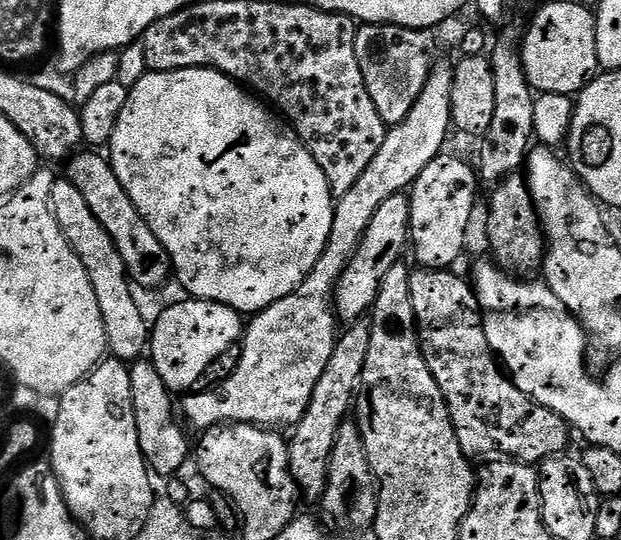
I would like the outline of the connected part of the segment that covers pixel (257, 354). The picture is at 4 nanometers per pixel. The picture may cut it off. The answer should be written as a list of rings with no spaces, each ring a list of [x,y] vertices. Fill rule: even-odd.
[[[436,63],[425,82],[425,90],[421,90],[417,102],[413,102],[413,110],[405,114],[400,124],[388,127],[385,142],[381,150],[377,150],[373,162],[369,162],[369,170],[357,178],[349,194],[338,197],[329,242],[325,242],[325,250],[321,250],[317,266],[313,266],[297,290],[250,317],[238,349],[239,361],[231,377],[224,382],[223,392],[196,391],[182,397],[181,412],[183,408],[193,427],[206,430],[226,422],[283,430],[286,424],[294,426],[299,423],[321,374],[325,374],[325,368],[333,358],[337,339],[335,287],[345,266],[349,266],[355,257],[355,251],[359,249],[381,202],[406,193],[421,170],[425,170],[425,166],[429,166],[429,162],[444,151],[447,131],[453,128],[451,99],[454,73],[450,63]]]

